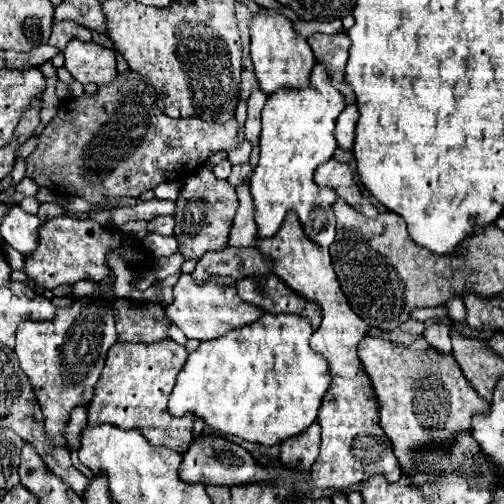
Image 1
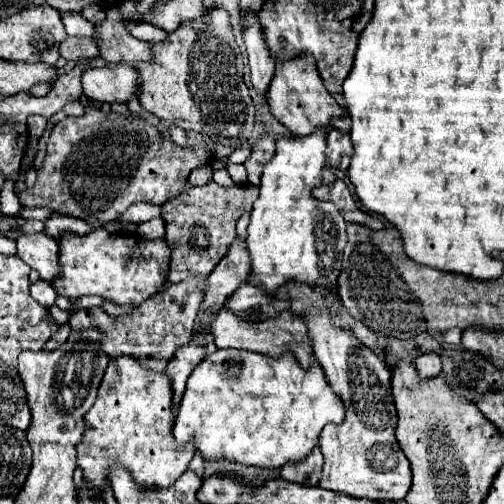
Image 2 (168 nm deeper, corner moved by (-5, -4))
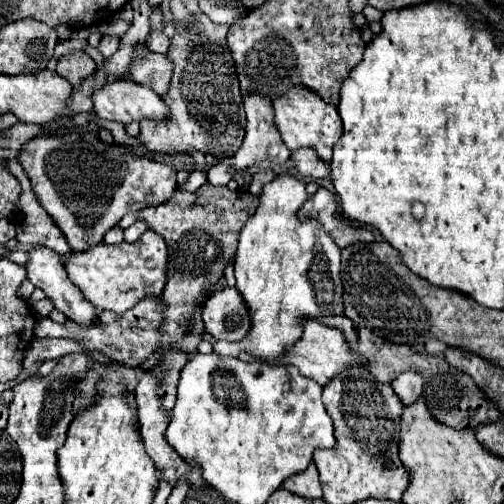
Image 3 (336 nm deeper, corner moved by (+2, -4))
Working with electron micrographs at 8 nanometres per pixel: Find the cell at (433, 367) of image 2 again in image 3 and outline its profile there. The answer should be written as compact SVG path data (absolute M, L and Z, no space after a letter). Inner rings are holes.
M409 371L401 373L391 383L393 391L397 393L397 397L401 399L403 405L411 405L411 403L415 403L421 397L421 385L423 385L421 377L417 377L417 373L409 373Z

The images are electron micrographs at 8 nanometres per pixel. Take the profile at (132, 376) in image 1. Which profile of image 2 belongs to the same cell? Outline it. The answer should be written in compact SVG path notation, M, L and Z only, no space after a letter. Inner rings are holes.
M124 355L108 363L96 403L84 417L86 419L84 439L76 447L78 467L84 469L84 479L94 489L98 489L98 493L102 491L104 481L108 479L110 465L116 461L120 461L120 465L124 465L136 477L136 481L146 487L168 487L172 485L172 481L176 481L180 473L188 469L188 463L194 457L196 447L192 445L192 441L188 441L186 445L176 445L176 439L172 433L174 429L174 399L172 397L174 397L174 389L172 389L170 377L164 371L158 373L146 365L140 365L138 357Z

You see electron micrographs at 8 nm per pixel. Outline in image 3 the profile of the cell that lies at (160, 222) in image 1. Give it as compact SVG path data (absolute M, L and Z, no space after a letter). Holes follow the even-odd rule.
M135 221L131 227L125 229L125 241L129 241L129 243L137 241L145 231L147 231L147 225L143 221Z

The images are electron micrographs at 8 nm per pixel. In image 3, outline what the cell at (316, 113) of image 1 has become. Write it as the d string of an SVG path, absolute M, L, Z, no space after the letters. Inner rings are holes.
M279 175L275 181L265 185L261 193L261 203L255 215L245 223L239 235L239 249L235 257L235 279L237 291L241 293L245 305L249 307L251 329L245 339L237 343L213 343L213 353L219 357L237 357L239 353L249 353L251 357L275 363L283 353L287 353L303 335L303 323L309 319L319 319L327 315L343 315L343 285L341 285L341 253L333 239L321 229L319 221L299 221L297 211L305 203L305 183L289 175Z

